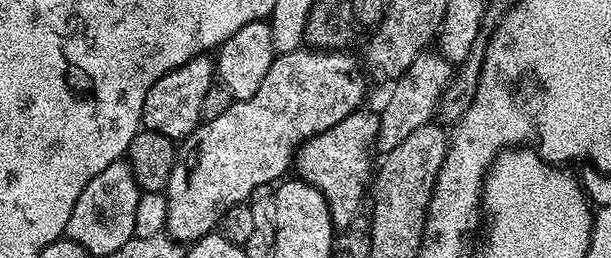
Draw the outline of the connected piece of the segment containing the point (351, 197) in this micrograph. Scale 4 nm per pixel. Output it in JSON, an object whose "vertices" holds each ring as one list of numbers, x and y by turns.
{"vertices":[[361,109,350,113,350,117,338,121,338,125,334,125,329,131,323,131,322,133,318,133,314,138,307,139,300,147,300,150,297,151,294,160,295,174,299,178,306,180,310,185,314,185,314,189,318,189,322,193,322,197,326,197,328,208,330,209,330,217,332,218,332,225,336,229,343,229,346,225,350,225,350,221,354,221,354,217,361,214,363,207,360,206,363,203,365,206,366,196,370,191,368,154,373,154,376,145,376,134,378,133,380,116,375,110,368,110]]}

